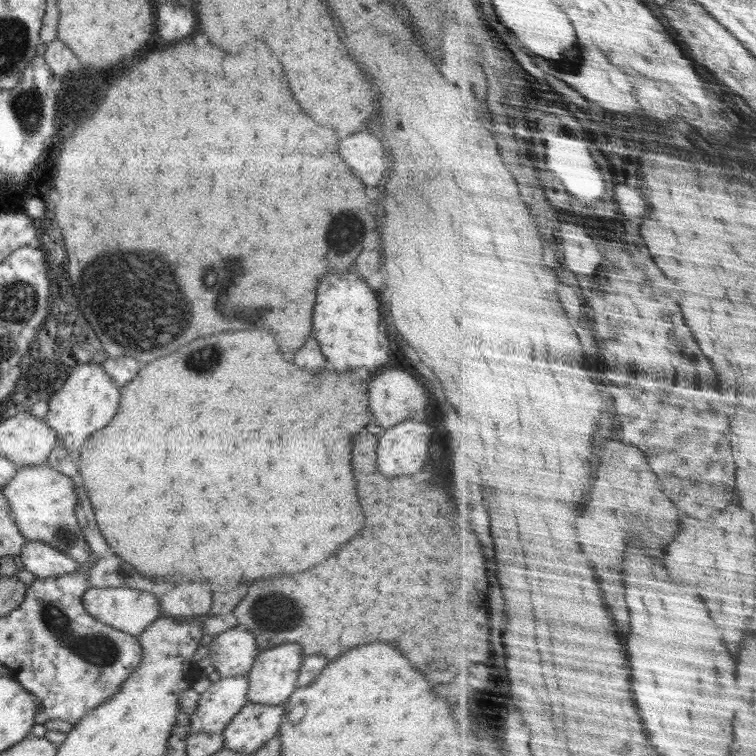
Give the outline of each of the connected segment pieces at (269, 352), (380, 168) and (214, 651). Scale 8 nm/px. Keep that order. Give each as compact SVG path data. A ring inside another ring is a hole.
M266 330L220 332L220 334L212 334L212 336L198 338L198 340L190 342L188 346L182 346L180 350L172 352L170 356L164 356L164 358L160 358L160 360L154 360L154 362L152 362L152 370L150 370L150 364L146 364L146 366L138 372L138 376L136 376L132 382L128 382L128 384L125 384L121 388L120 406L118 407L116 416L114 416L104 428L94 431L88 436L78 449L78 466L79 472L81 473L80 481L86 496L90 499L90 504L95 513L95 520L96 523L98 523L98 529L100 529L102 536L106 539L106 543L110 545L111 552L124 558L124 560L132 564L132 566L136 566L136 569L138 569L143 576L144 574L146 574L146 577L158 576L158 578L168 578L168 580L174 580L174 582L210 580L210 582L220 582L220 584L230 584L230 586L234 584L234 586L236 586L236 584L240 584L240 582L250 582L250 580L256 580L256 578L264 578L264 574L270 576L270 574L280 574L280 572L300 572L300 570L306 570L306 568L310 568L310 566L322 562L326 556L338 552L338 548L340 548L344 542L348 542L348 540L364 526L364 514L362 514L362 508L360 508L360 502L358 502L358 496L356 496L356 494L358 494L357 481L352 468L352 448L354 448L354 444L352 444L350 440L352 440L354 434L358 434L364 426L371 424L371 421L372 411L368 410L368 392L366 392L360 384L358 384L358 388L356 388L356 384L354 384L354 372L350 372L350 370L346 370L346 372L334 372L334 370L326 370L326 368L320 368L318 372L308 372L308 370L296 368L294 362L282 358L282 352L278 350L278 344L276 344L272 332L266 332ZM234 374L246 376L246 386L244 386L244 390L238 390L238 396L244 396L244 398L232 398L232 396L236 396L236 394L234 394ZM284 396L286 396L288 404L290 404L290 402L296 402L296 396L302 396L302 402L300 402L302 406L300 406L300 410L296 410L296 404L294 404L292 410L290 410L290 406L288 406L288 412L292 414L292 416L290 416L290 422L282 422L282 420L276 416L278 404L282 404L282 408L284 408Z
M358 132L344 138L340 142L340 156L368 186L388 176L390 156L386 154L384 142L372 132Z
M248 629L221 632L206 647L220 678L247 676L261 651Z

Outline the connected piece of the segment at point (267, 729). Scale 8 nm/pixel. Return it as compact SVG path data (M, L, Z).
M248 701L222 731L224 747L255 753L277 735L285 714L284 703L270 705Z

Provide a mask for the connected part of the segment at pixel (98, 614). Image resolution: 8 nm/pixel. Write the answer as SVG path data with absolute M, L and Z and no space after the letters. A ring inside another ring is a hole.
M125 587L90 588L82 596L82 605L92 617L135 637L144 632L150 623L162 616L159 602L158 598L150 592Z

